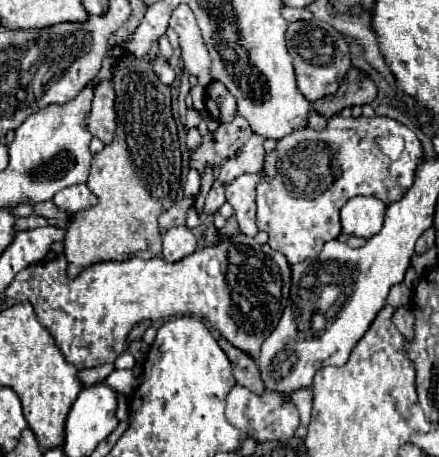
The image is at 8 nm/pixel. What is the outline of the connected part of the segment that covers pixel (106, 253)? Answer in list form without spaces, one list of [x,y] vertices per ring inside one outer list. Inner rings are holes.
[[[156,45],[152,47],[152,53],[148,53],[144,59],[136,61],[134,57],[124,57],[124,61],[120,61],[120,65],[116,67],[116,73],[114,73],[114,79],[112,79],[112,85],[116,89],[116,113],[118,113],[118,131],[116,131],[116,137],[110,145],[106,145],[100,153],[94,155],[92,159],[92,169],[90,169],[90,177],[88,177],[88,187],[92,189],[92,193],[96,193],[96,197],[100,197],[100,203],[92,209],[86,209],[86,211],[80,211],[78,215],[74,215],[74,219],[68,223],[68,229],[66,229],[66,239],[64,239],[64,255],[66,255],[66,261],[68,261],[68,277],[78,277],[82,269],[94,265],[94,263],[102,263],[102,261],[126,261],[134,255],[138,257],[144,257],[144,259],[152,259],[156,255],[162,253],[162,233],[158,229],[158,217],[168,211],[174,201],[176,201],[176,191],[180,187],[180,145],[178,145],[178,133],[176,133],[176,123],[172,119],[172,113],[170,113],[170,87],[168,85],[162,85],[158,81],[158,77],[154,75],[152,67],[150,67],[150,59],[154,59],[158,55],[158,49]]]

